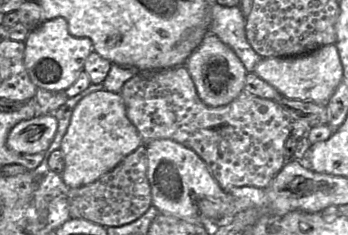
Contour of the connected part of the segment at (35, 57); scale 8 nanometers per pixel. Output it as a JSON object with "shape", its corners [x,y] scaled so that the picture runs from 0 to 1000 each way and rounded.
{"shape":[[[164,72],[121,94],[86,132],[72,170],[69,272],[89,345],[106,374],[172,391],[218,349],[264,217],[270,204],[259,162],[207,153],[198,140],[193,89]]]}

